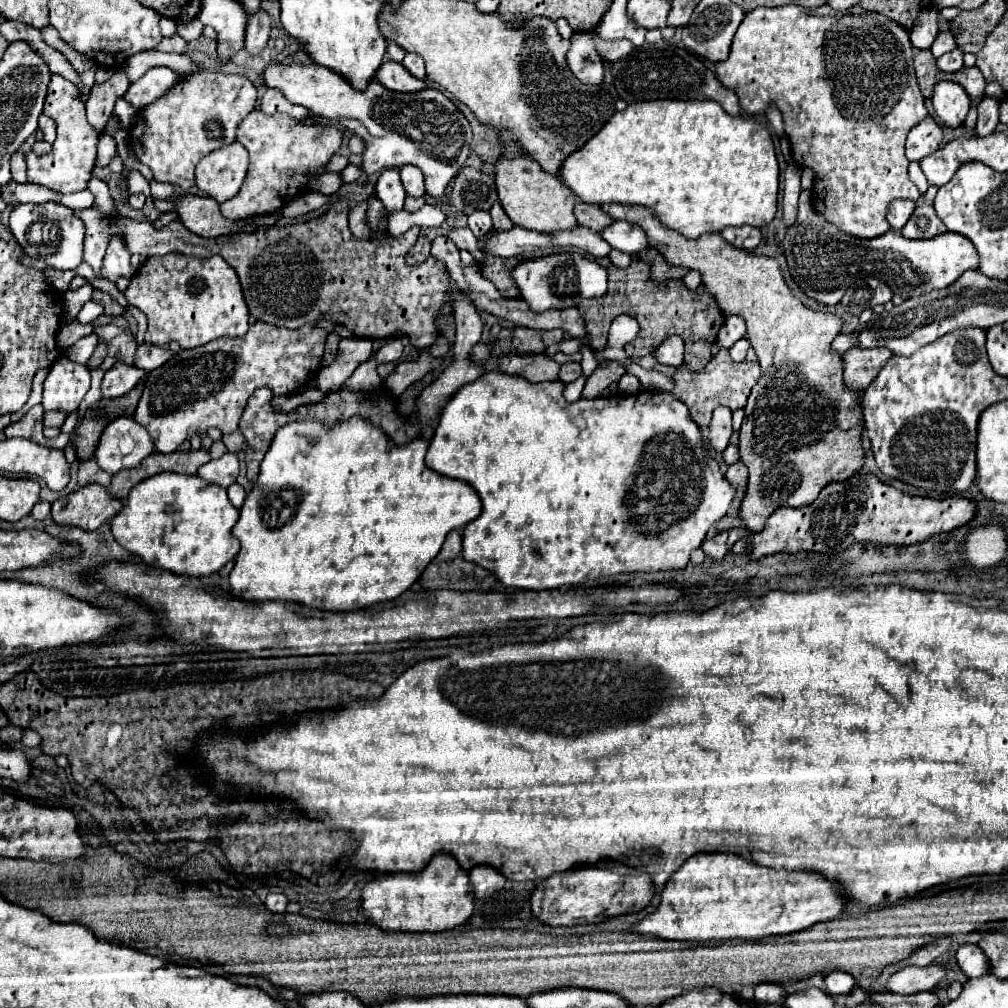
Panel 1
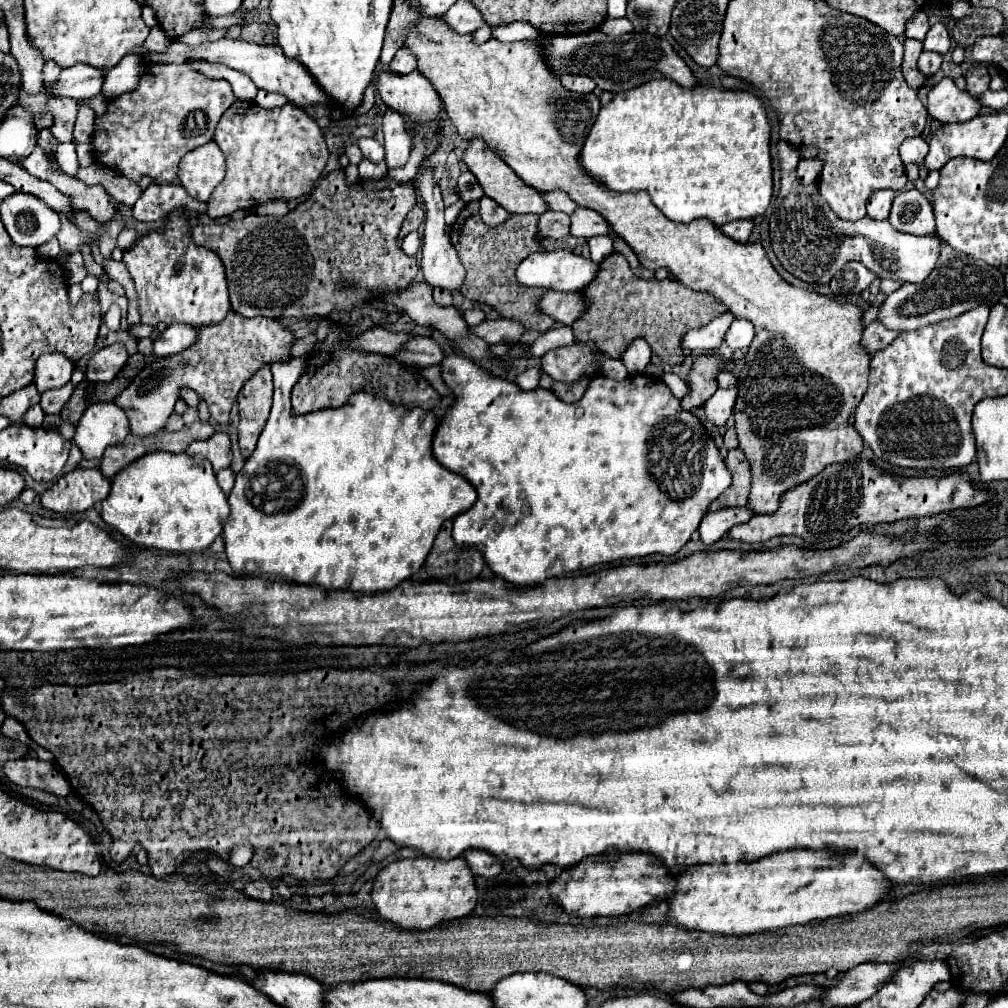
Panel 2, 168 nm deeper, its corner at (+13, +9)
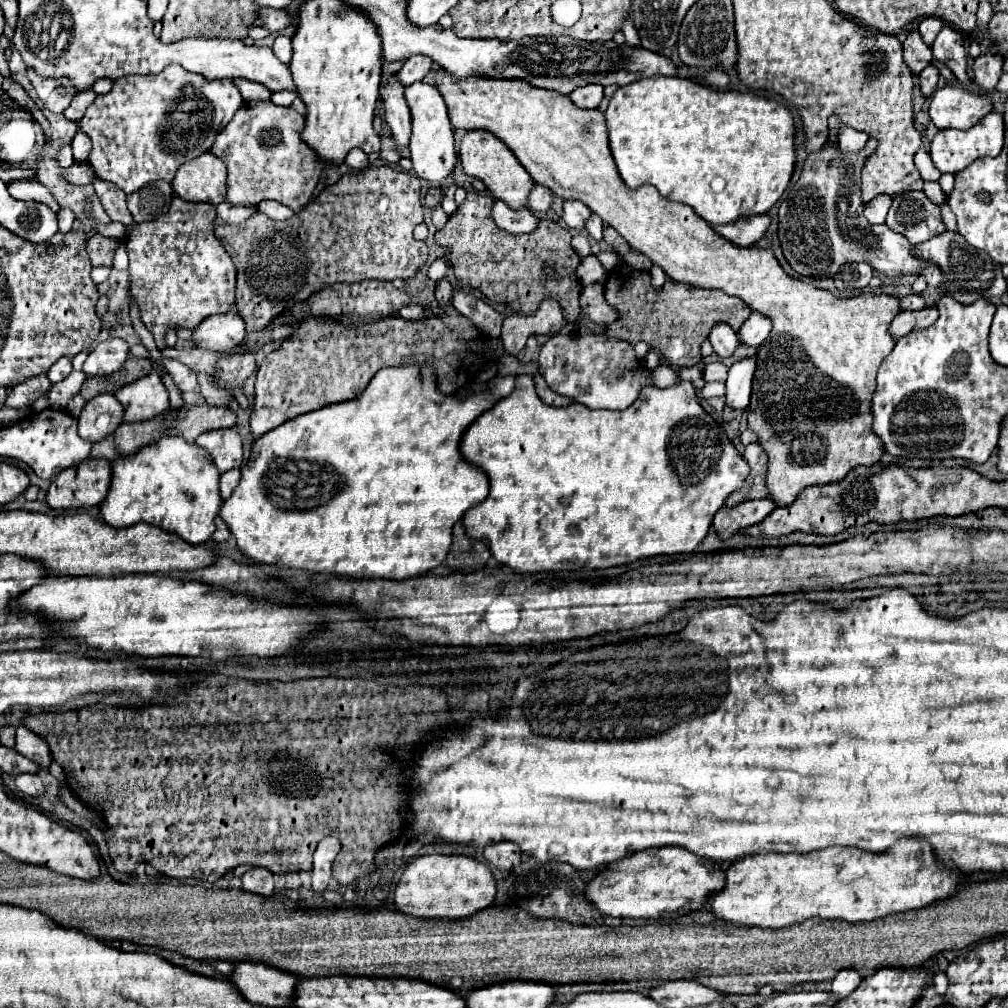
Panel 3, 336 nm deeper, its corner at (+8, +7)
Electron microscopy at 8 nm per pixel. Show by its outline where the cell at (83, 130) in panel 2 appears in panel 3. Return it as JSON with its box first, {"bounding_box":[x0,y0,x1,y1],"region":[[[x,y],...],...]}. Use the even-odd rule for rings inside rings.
{"bounding_box":[71,132,91,162],"region":[[[77,132],[77,136],[73,138],[71,146],[73,146],[75,162],[85,162],[87,156],[89,156],[89,150],[91,150],[91,140],[83,132]]]}

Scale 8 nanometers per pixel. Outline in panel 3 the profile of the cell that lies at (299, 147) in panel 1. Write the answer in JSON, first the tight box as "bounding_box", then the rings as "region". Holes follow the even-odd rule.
{"bounding_box":[211,100,323,212],"region":[[[269,100],[245,102],[241,110],[237,110],[211,146],[211,154],[227,166],[227,200],[231,204],[257,206],[269,198],[299,212],[309,202],[321,178],[323,164],[317,162],[313,150],[299,138],[303,122],[303,114],[293,108],[275,106]]]}

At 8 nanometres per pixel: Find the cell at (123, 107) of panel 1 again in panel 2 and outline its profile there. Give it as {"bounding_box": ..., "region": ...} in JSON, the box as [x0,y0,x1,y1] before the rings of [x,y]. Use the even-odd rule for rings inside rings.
{"bounding_box":[48,64,104,100],"region":[[[74,64],[70,68],[64,68],[58,82],[48,86],[48,90],[56,96],[70,96],[76,100],[84,100],[98,96],[102,92],[102,84],[104,84],[104,72],[100,68],[92,68],[88,64]]]}

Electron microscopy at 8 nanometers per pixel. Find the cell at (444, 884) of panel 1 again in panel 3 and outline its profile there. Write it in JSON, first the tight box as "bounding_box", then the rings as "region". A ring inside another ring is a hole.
{"bounding_box":[395,854,495,918],"region":[[[425,854],[417,856],[403,872],[395,890],[395,904],[415,918],[465,918],[495,900],[495,878],[487,864],[465,854]]]}

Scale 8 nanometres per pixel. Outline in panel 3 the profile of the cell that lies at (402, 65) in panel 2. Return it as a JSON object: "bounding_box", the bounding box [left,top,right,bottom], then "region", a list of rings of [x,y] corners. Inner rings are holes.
{"bounding_box":[399,56,433,86],"region":[[[411,56],[405,66],[399,70],[399,80],[405,84],[405,86],[411,86],[413,82],[419,82],[423,80],[433,68],[433,60],[429,56]]]}

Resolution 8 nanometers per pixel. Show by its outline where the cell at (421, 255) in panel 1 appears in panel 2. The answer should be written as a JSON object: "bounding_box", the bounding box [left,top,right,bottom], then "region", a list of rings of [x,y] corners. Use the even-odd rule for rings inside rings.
{"bounding_box":[398,206,426,242],"region":[[[414,206],[414,208],[408,212],[408,216],[406,216],[404,224],[402,224],[402,232],[400,232],[398,242],[400,242],[408,232],[412,232],[412,230],[420,230],[420,226],[422,226],[424,218],[426,218],[424,208],[422,208],[422,206]]]}

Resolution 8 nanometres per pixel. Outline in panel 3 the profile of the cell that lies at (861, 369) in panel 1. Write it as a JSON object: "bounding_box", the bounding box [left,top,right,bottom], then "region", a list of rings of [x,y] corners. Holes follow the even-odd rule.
{"bounding_box":[889,306,939,338],"region":[[[929,306],[929,308],[923,308],[919,312],[901,312],[893,324],[889,326],[889,332],[895,336],[895,338],[901,338],[913,330],[921,330],[921,328],[929,328],[935,320],[939,318],[939,310],[935,306]]]}

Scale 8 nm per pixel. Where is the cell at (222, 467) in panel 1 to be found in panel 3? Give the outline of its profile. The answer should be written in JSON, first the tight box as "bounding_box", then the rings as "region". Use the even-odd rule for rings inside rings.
{"bounding_box":[195,428,243,474],"region":[[[235,428],[209,430],[201,434],[195,442],[213,456],[213,462],[221,474],[231,468],[239,468],[243,464],[241,436],[237,434]]]}

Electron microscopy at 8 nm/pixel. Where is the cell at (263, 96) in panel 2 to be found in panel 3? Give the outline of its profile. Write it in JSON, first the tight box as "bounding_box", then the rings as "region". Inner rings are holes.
{"bounding_box":[271,90,297,106],"region":[[[279,90],[279,92],[275,92],[273,96],[271,96],[271,102],[273,104],[277,104],[277,106],[291,106],[291,102],[297,98],[297,94],[295,92],[291,92],[291,90]]]}

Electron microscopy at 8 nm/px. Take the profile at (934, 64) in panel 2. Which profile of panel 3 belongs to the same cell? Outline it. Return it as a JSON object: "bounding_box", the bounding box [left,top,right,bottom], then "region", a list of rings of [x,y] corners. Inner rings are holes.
{"bounding_box":[919,64,939,98],"region":[[[929,64],[929,66],[919,74],[919,90],[921,90],[921,94],[923,94],[925,98],[935,92],[937,80],[939,80],[939,70],[937,70],[933,64]]]}

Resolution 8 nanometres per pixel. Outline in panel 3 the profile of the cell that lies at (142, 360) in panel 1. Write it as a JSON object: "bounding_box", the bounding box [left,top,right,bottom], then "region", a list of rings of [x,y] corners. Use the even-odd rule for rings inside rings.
{"bounding_box":[195,312,245,352],"region":[[[237,312],[209,316],[195,328],[195,340],[199,348],[205,350],[231,352],[241,344],[243,338],[245,338],[245,322]]]}

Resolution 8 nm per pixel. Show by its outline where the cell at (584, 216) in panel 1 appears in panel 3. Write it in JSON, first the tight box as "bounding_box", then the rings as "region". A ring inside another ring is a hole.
{"bounding_box":[527,184,551,214],"region":[[[533,184],[533,192],[529,192],[527,208],[533,212],[545,214],[549,210],[549,204],[551,204],[551,190],[541,184]]]}

